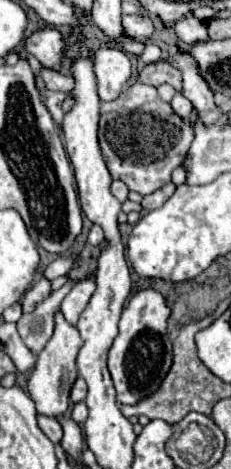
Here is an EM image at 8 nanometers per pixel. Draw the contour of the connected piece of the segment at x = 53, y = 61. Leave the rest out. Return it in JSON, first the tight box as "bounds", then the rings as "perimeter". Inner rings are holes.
{"bounds":[24,28,64,68],"perimeter":[[[46,28],[26,38],[24,50],[34,54],[44,68],[58,68],[64,50],[64,40],[56,28]]]}

